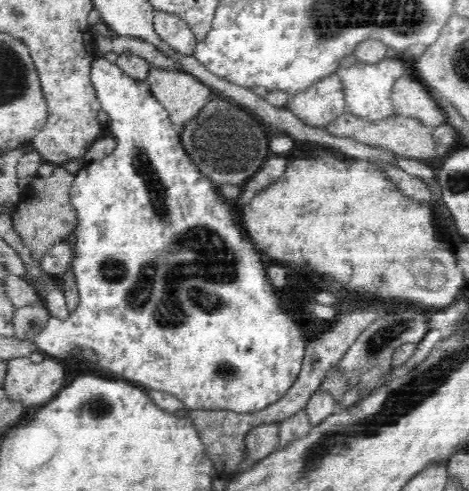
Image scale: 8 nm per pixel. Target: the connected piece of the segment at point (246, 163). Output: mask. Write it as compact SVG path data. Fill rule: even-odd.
M221 95L213 96L194 118L179 127L179 131L186 152L198 164L200 172L212 179L217 187L222 184L242 186L273 155L268 145L270 137L278 132L283 133Z

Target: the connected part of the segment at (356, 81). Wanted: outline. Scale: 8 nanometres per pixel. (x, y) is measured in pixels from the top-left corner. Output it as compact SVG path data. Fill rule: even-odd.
M384 58L376 63L356 63L348 67L339 67L337 76L341 80L341 86L344 87L344 100L347 112L355 113L356 116L366 117L368 122L378 122L382 117L396 115L392 108L392 102L389 102L392 94L392 86L397 78L404 76L406 66L400 60Z

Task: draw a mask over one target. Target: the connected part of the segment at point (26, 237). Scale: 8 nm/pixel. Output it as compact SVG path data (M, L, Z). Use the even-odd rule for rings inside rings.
M62 166L56 167L51 176L31 178L29 184L22 190L21 198L15 206L12 223L14 230L22 236L22 242L32 250L34 260L40 260L52 246L58 244L60 238L73 234L77 225L77 214L69 202L69 186L72 185L73 174Z

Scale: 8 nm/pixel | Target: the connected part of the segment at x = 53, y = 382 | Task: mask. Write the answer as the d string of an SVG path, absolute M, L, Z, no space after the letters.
M47 357L40 363L29 358L8 359L2 387L11 400L20 400L24 407L46 404L64 388L66 369L61 360Z

